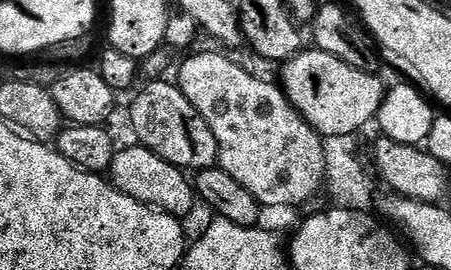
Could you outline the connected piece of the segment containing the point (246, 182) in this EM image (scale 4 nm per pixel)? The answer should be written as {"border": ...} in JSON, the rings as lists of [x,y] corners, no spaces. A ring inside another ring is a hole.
{"border":[[[223,51],[220,52],[196,52],[185,55],[184,60],[180,64],[180,80],[178,79],[178,87],[182,90],[182,94],[186,94],[186,98],[190,98],[190,106],[194,106],[194,110],[198,110],[198,114],[202,114],[202,119],[206,121],[206,126],[210,126],[210,130],[214,130],[214,138],[218,142],[218,150],[220,151],[220,159],[218,166],[222,170],[226,170],[226,174],[230,174],[230,178],[235,178],[245,190],[250,190],[250,194],[254,194],[254,198],[265,209],[268,208],[292,208],[295,204],[304,204],[307,200],[312,200],[316,196],[316,191],[325,187],[324,174],[324,141],[320,133],[315,132],[312,127],[304,121],[303,116],[296,107],[288,103],[287,96],[284,95],[283,87],[271,84],[268,80],[259,80],[252,72],[247,72],[240,64],[235,64],[228,55]]]}

